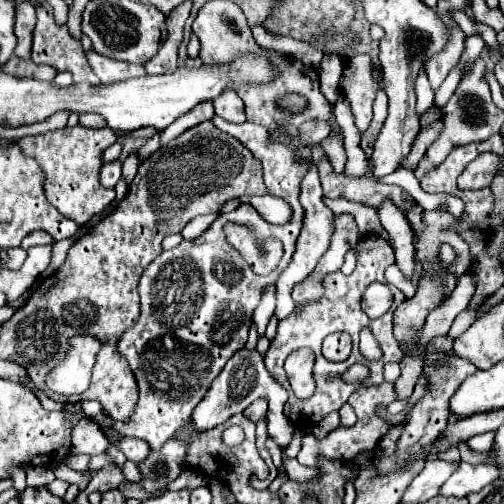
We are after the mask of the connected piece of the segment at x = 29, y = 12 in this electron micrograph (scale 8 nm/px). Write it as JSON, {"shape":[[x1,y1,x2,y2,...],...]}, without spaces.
{"shape":[[15,1,15,37,17,37,15,55,17,57,23,57,23,59,29,57,33,23,35,23,33,5,27,1]]}

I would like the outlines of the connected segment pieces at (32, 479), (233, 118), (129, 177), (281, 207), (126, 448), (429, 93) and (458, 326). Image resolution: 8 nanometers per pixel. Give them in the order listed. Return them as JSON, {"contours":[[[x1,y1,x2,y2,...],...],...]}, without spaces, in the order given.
{"contours":[[[29,467,27,469,27,485,29,487,43,487,55,481,55,475,49,467]],[[226,90,213,102,215,115,223,117,229,123,243,123,245,121,244,102,233,91]],[[136,153,131,154,122,164,122,175,127,185,130,185,138,170,138,160]],[[263,195,263,197,241,197,243,203,253,203,257,207,257,211,269,221,269,223,277,223,277,225,283,225,283,223,289,223,291,221,291,207,281,201,279,197,275,195]],[[113,429,105,431,105,435,107,435,107,439,117,439,117,447,121,447,121,451,125,453,125,457,129,461,133,461,135,465,141,463,141,461,145,461,147,455,149,455,149,451,151,451,149,443,145,443,143,439,121,439,121,435,117,435]],[[421,71,417,83,415,83,415,91,417,91,417,115,425,115,431,105,433,105,433,89,427,81,425,71]],[[484,302,475,310,464,310,454,320,448,332,452,340,456,339,461,333,465,332,476,320,476,315]]]}

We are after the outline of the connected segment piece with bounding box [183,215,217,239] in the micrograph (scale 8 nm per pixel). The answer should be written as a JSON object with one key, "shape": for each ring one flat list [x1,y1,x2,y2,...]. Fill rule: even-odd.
{"shape":[[203,215,203,217,195,217,185,229,183,229,183,237,185,239,197,239,201,233,205,233,209,229,209,225,217,219,217,215]]}

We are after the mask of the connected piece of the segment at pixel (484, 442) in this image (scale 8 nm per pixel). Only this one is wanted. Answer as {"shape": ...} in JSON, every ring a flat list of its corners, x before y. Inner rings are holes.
{"shape":[[485,433,485,435,477,435,469,439,469,447,477,453,485,453,491,445,493,445,493,433]]}

